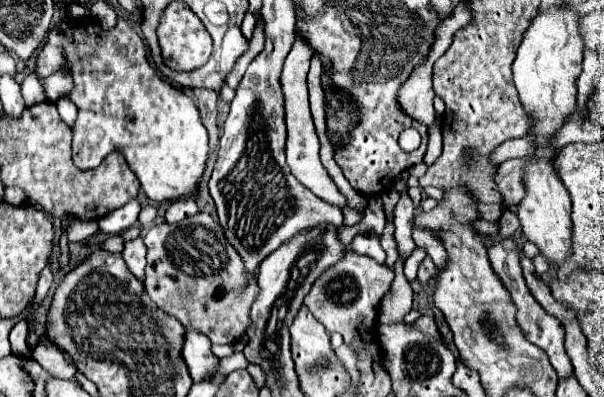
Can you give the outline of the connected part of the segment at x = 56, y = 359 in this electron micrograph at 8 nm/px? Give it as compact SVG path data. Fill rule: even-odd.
M38 343L36 349L32 351L32 357L34 357L44 369L48 369L56 379L76 381L76 377L74 377L74 367L68 365L68 361L66 361L64 355L60 353L60 349L56 349L56 347L42 347L42 343Z

